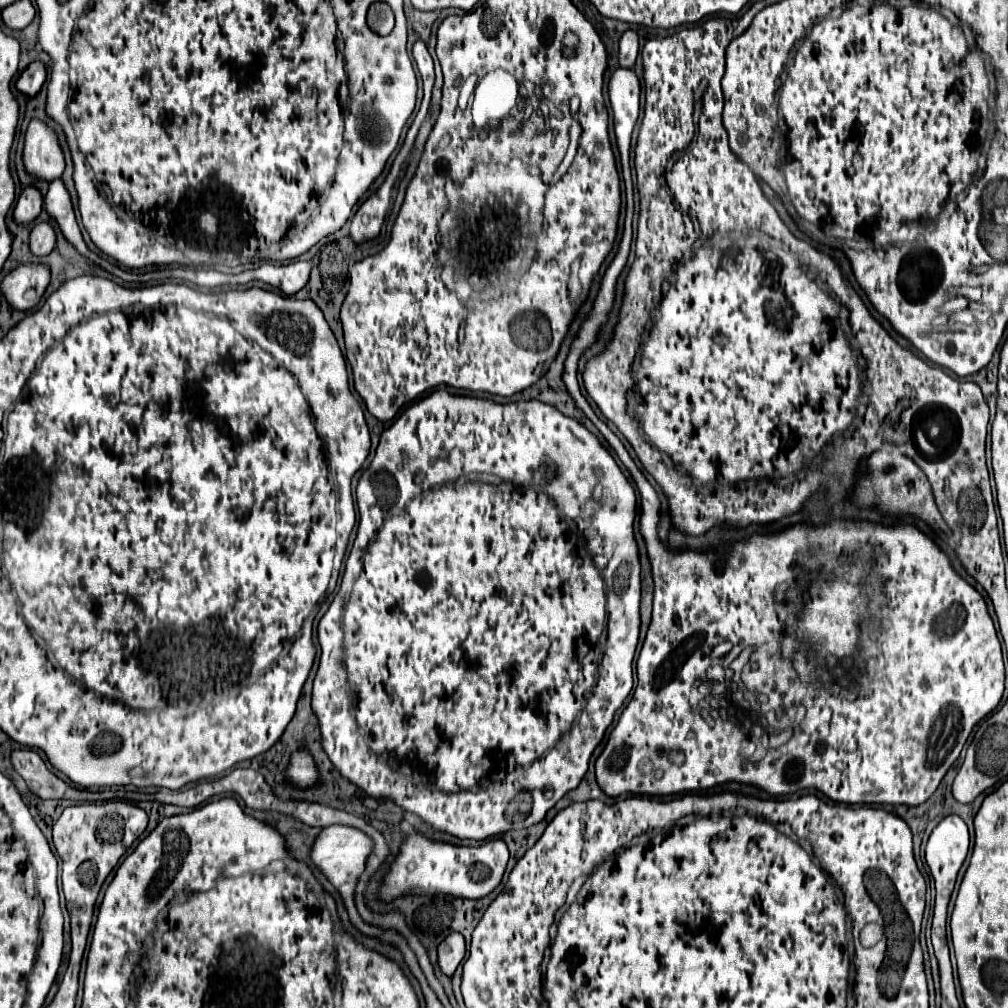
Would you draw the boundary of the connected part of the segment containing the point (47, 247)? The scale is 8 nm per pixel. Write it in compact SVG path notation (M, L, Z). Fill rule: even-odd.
M37 223L29 233L29 249L33 255L49 255L55 247L55 231L51 223Z

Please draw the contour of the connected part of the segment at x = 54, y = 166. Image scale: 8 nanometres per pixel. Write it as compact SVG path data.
M33 119L25 131L23 165L29 175L43 181L59 179L65 169L57 135L39 119Z

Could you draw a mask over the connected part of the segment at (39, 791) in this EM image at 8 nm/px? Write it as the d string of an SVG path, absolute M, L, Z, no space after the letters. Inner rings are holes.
M33 749L13 751L11 765L25 779L31 793L35 793L41 799L57 799L57 775L47 769L37 751Z

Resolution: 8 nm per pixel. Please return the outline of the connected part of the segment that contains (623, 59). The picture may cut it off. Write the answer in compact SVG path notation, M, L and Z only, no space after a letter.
M625 31L619 39L619 65L621 67L633 67L639 53L639 39L635 31Z

